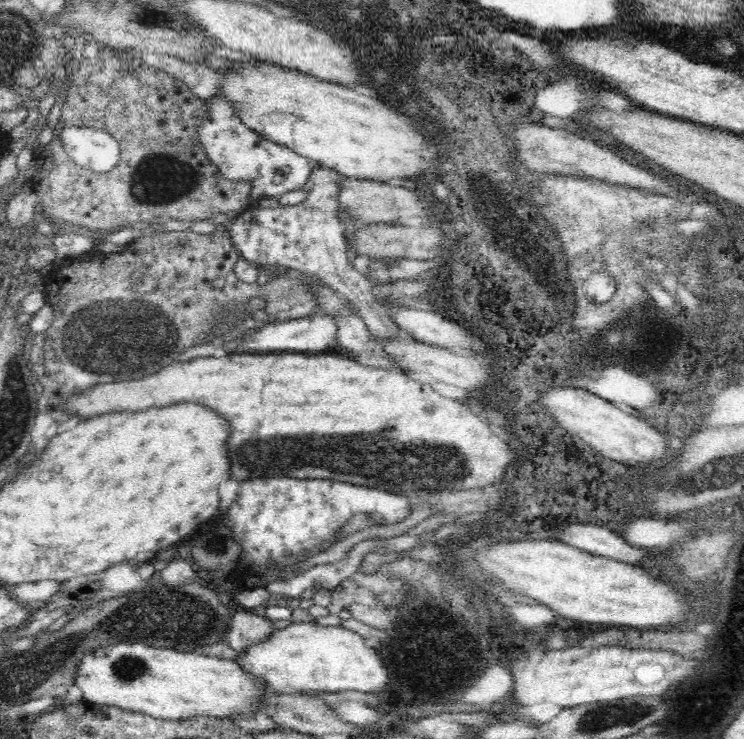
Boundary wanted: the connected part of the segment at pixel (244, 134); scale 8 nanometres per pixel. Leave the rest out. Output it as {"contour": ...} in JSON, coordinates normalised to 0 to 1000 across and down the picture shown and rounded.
{"contour":[[[293,127],[286,131],[286,142],[282,145],[277,137],[277,160],[263,162],[266,169],[266,194],[274,202],[280,217],[293,231],[309,245],[333,245],[336,248],[336,271],[352,271],[353,268],[375,268],[376,264],[390,260],[390,257],[406,254],[413,245],[418,230],[427,225],[423,217],[411,214],[395,203],[390,203],[367,189],[358,189],[345,179],[336,176],[320,157],[320,150],[305,135],[301,135]]]}

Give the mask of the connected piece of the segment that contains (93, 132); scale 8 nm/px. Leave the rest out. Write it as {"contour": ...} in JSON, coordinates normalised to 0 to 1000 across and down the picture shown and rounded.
{"contour":[[[124,172],[86,173],[81,187],[91,212],[105,226],[141,234],[152,231],[163,215],[163,196],[140,176]]]}

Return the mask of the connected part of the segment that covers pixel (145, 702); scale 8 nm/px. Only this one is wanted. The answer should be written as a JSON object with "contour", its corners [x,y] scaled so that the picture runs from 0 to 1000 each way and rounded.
{"contour":[[[160,869],[120,878],[105,897],[101,926],[110,934],[112,950],[191,963],[224,976],[280,969],[315,978],[323,969],[355,963],[355,947],[363,938],[371,938],[359,926],[348,926],[317,892],[293,892],[191,869]]]}

